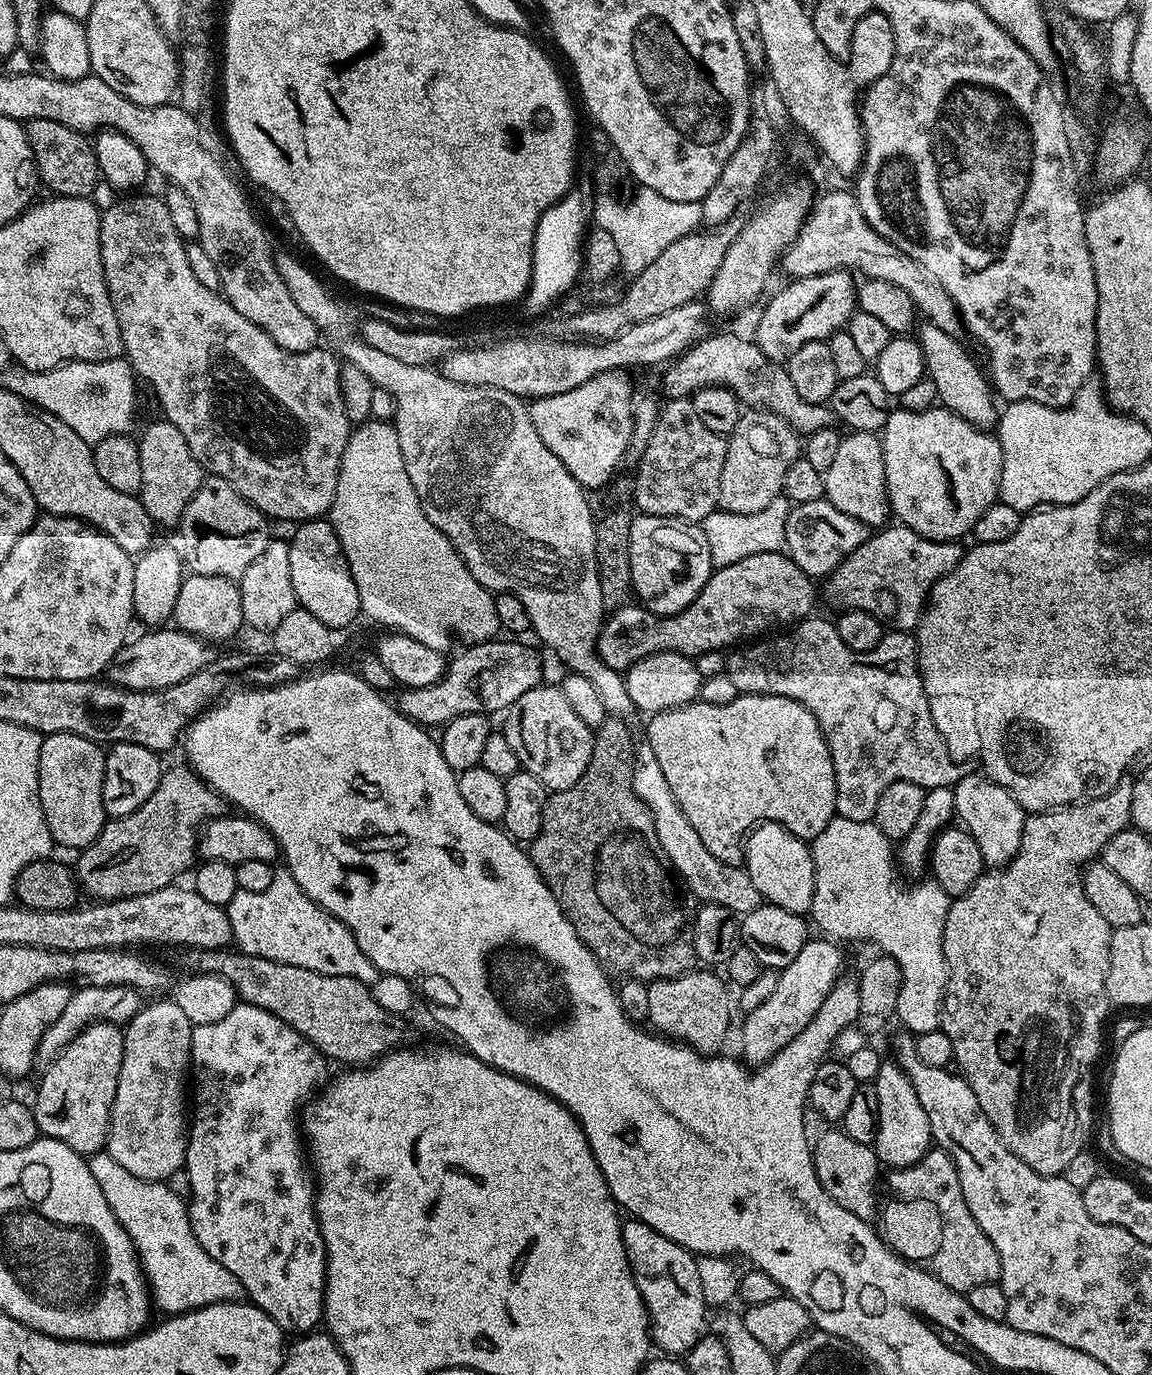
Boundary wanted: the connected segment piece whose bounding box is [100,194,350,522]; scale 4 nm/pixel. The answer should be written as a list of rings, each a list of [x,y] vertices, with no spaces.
[[[128,194],[125,198],[117,199],[116,204],[110,209],[101,211],[100,213],[100,253],[102,254],[102,266],[104,267],[104,281],[108,287],[110,294],[110,302],[114,306],[114,314],[118,318],[118,326],[122,334],[122,342],[124,343],[124,356],[132,366],[132,371],[141,381],[144,380],[152,387],[152,392],[156,395],[156,400],[160,403],[163,419],[169,420],[174,426],[178,426],[178,431],[182,433],[182,438],[186,438],[186,446],[190,446],[190,454],[194,454],[194,458],[205,473],[222,478],[226,482],[230,482],[230,486],[234,486],[234,490],[238,490],[238,494],[242,494],[242,498],[246,498],[246,502],[250,502],[265,516],[276,520],[296,520],[295,522],[303,522],[305,520],[315,520],[323,517],[325,514],[331,513],[332,503],[334,502],[334,494],[338,490],[338,474],[340,473],[340,463],[342,462],[342,454],[344,447],[348,441],[350,431],[350,423],[347,414],[344,412],[343,391],[340,388],[340,372],[341,361],[338,359],[335,351],[329,350],[324,346],[317,346],[309,350],[309,352],[287,352],[278,346],[278,342],[274,342],[274,338],[270,338],[270,334],[266,334],[258,326],[254,326],[254,322],[250,322],[250,318],[242,318],[242,314],[238,314],[238,310],[234,310],[234,306],[230,306],[230,302],[224,299],[220,292],[214,290],[206,290],[206,286],[202,286],[202,282],[198,282],[198,278],[194,278],[194,273],[190,270],[190,261],[187,257],[186,242],[178,234],[178,230],[174,230],[174,221],[170,219],[170,210],[166,210],[163,199],[159,195],[156,196],[140,196],[144,194]]]

